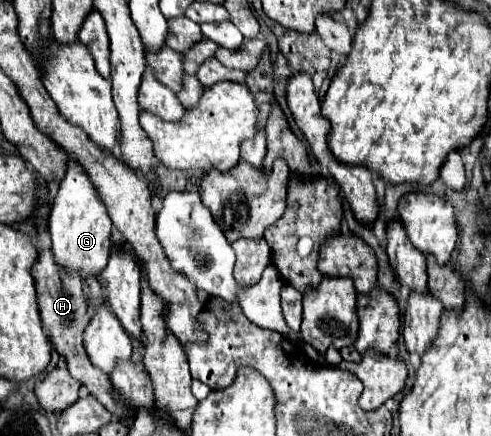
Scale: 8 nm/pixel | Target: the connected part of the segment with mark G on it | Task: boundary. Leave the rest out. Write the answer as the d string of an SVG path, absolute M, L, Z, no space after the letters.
M72 157L68 163L68 173L62 179L58 193L52 203L52 211L48 217L48 233L52 237L52 253L56 265L66 271L74 271L80 277L98 275L112 253L112 221L108 217L106 205L98 197L92 181L84 173L82 165Z

